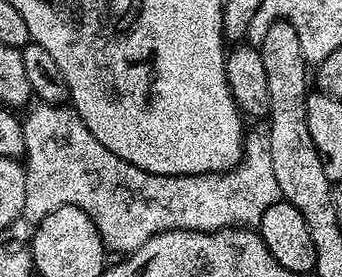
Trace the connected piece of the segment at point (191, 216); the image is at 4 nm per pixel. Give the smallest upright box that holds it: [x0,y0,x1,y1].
[22,103,281,255]

